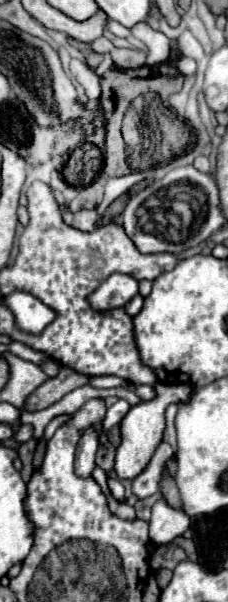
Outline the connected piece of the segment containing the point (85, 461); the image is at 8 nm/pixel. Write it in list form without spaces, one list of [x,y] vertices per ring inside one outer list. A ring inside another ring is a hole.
[[[89,427],[83,431],[79,447],[77,447],[77,455],[75,455],[75,473],[81,477],[89,477],[93,467],[95,467],[95,453],[97,453],[97,443],[99,441],[99,433],[95,427]]]

